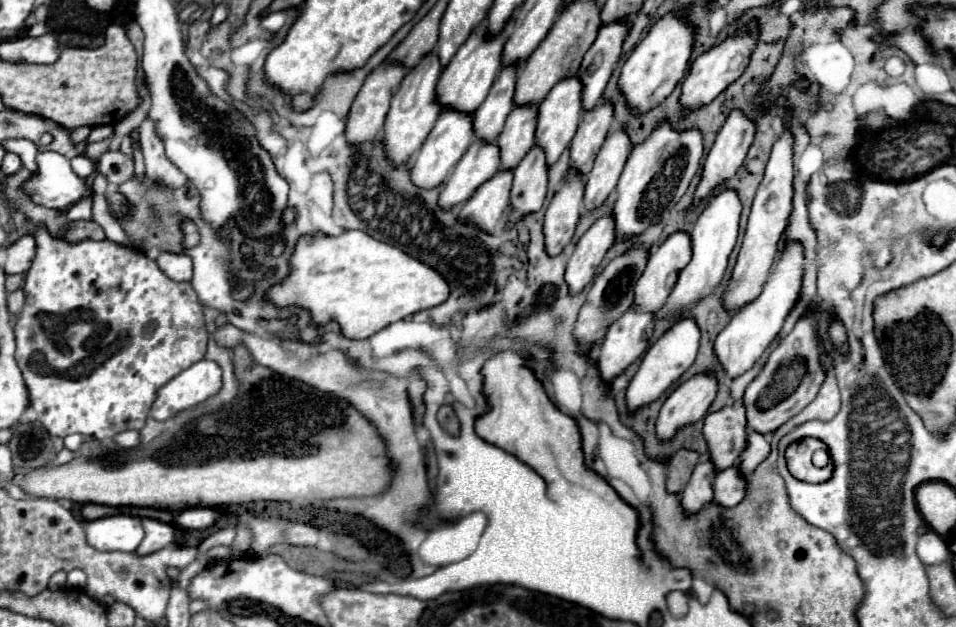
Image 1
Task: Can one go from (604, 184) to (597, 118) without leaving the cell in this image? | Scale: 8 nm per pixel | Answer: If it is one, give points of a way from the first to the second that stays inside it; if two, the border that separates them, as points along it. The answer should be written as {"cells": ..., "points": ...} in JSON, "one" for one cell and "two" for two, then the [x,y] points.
{"cells":"two","points":[[586,177],[593,169],[595,158],[613,126]]}

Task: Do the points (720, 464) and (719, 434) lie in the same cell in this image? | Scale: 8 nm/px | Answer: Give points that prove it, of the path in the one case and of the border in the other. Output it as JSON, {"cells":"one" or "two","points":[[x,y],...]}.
{"cells":"one","points":[[716,449]]}

